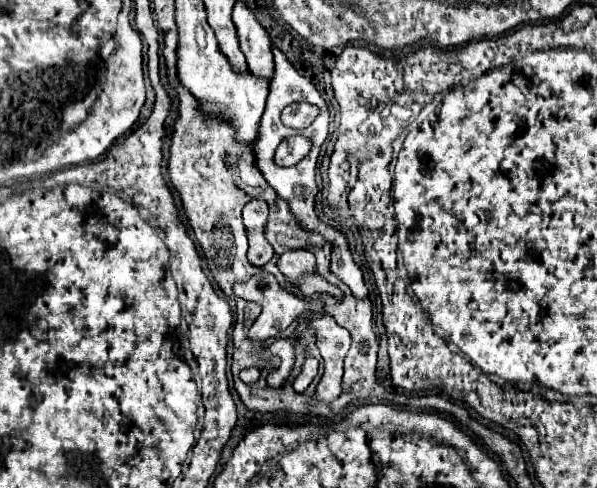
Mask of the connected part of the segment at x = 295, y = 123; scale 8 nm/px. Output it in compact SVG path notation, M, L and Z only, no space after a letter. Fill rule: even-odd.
M290 104L282 110L282 116L286 126L302 128L312 124L312 120L318 116L318 108L314 108L312 104Z

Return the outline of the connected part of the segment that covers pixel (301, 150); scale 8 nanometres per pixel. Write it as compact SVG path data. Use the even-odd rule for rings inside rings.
M292 136L276 148L274 162L278 166L294 166L306 156L306 152L310 152L310 140L306 140L304 136Z

